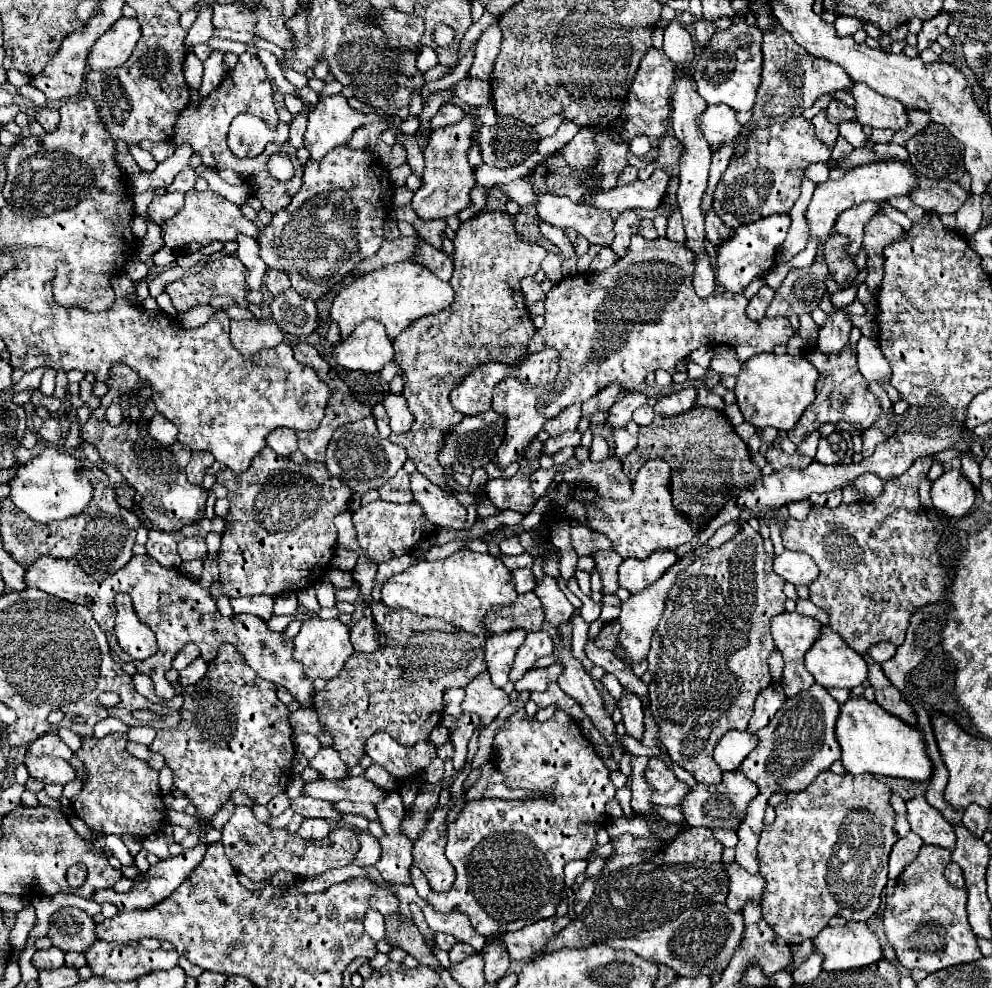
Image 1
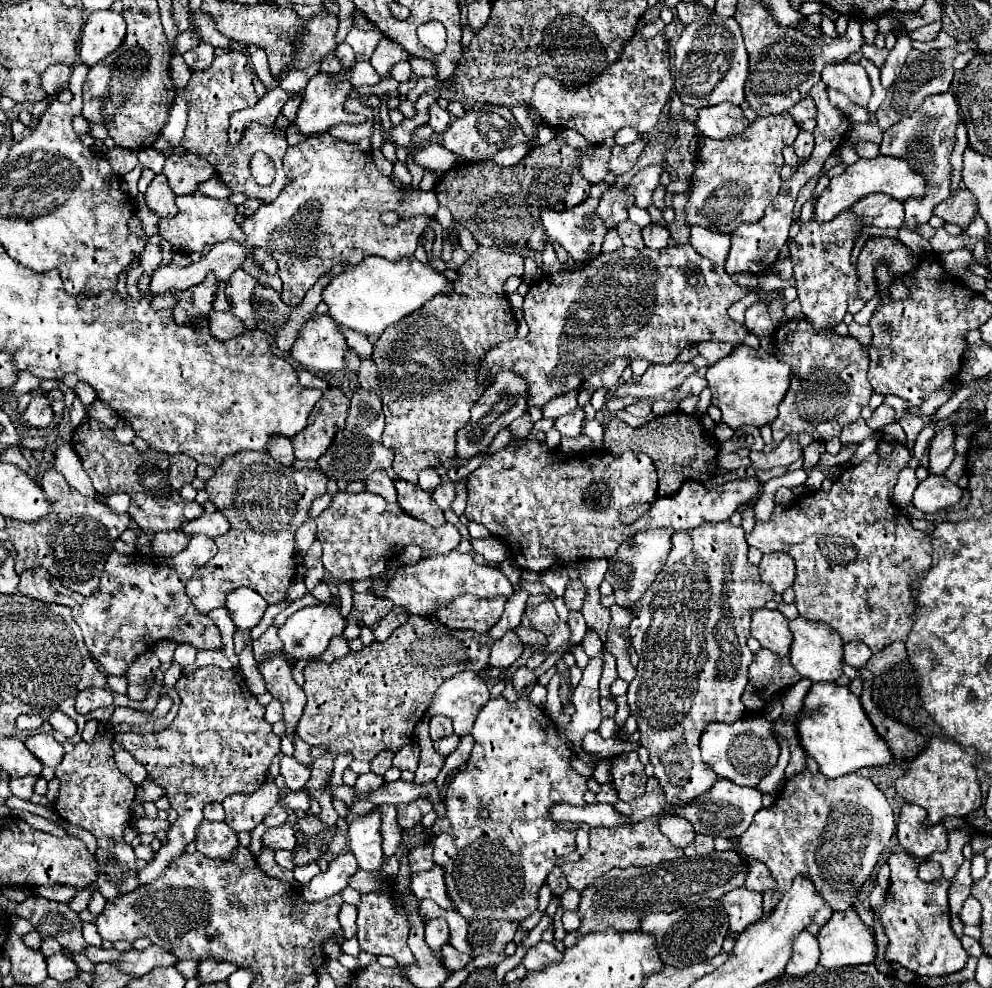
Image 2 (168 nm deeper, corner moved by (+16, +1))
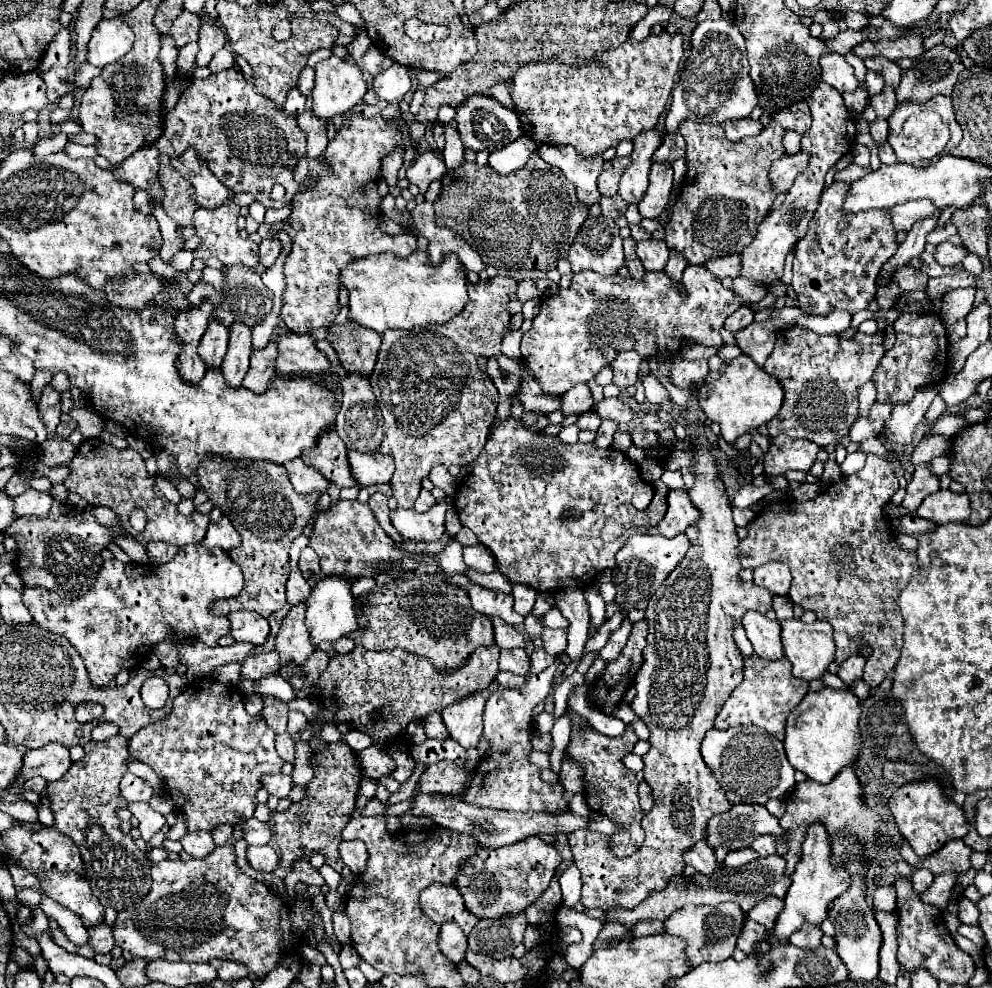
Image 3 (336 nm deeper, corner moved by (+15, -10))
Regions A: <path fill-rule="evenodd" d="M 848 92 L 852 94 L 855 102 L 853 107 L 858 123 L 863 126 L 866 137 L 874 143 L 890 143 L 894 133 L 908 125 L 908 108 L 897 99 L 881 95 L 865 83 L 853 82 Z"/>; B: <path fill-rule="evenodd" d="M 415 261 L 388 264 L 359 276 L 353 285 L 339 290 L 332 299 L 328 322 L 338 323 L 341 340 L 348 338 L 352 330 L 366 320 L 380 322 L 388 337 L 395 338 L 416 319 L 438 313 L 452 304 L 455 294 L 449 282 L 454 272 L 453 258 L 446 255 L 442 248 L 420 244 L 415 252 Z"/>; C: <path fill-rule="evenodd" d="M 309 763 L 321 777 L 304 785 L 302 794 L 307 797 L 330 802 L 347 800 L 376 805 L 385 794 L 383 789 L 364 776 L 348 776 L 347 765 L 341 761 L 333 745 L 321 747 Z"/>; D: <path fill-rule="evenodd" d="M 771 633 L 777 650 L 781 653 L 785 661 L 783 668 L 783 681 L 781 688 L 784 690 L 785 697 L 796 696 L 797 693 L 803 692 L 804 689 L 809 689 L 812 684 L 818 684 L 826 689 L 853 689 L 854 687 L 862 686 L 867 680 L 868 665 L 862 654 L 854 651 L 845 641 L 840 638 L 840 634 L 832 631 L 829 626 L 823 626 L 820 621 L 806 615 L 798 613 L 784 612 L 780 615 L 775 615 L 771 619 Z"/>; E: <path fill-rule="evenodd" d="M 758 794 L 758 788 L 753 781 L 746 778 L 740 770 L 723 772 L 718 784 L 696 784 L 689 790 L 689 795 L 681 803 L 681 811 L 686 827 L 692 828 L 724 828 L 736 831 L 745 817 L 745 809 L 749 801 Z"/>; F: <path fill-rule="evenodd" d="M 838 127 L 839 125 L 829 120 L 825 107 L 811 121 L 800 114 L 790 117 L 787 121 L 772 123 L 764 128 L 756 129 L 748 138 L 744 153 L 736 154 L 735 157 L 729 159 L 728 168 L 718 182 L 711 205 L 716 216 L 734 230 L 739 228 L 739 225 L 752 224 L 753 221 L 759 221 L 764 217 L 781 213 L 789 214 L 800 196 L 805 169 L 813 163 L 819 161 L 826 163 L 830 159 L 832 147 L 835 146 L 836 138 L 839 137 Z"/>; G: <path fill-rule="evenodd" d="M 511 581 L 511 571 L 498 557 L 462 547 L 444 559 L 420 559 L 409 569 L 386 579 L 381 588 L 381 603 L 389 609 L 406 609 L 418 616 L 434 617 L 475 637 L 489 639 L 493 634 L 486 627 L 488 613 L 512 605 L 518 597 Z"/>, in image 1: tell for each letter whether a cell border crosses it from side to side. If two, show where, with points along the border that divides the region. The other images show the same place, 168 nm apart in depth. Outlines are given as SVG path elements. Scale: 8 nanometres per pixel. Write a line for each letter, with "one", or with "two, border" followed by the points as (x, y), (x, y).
A: two, border (863, 126), (867, 124), (877, 128), (890, 128), (894, 132)
B: two, border (416, 263), (420, 263), (441, 280), (448, 282)
C: two, border (347, 775), (338, 779), (324, 779), (320, 777)
D: two, border (823, 626), (819, 637), (804, 655), (804, 666), (815, 683)
E: one
F: two, border (811, 120), (814, 134), (831, 148)
G: one

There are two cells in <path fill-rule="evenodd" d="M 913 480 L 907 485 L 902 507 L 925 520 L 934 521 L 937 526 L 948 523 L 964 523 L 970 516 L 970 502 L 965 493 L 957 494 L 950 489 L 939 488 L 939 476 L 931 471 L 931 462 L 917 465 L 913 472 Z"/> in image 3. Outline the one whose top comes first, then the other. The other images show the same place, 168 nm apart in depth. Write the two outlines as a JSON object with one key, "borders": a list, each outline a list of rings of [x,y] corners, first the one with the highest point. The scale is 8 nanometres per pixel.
{"borders":[[[[924,462],[917,465],[913,472],[913,480],[907,485],[906,494],[902,507],[916,514],[917,508],[927,495],[939,491],[939,476],[931,471],[931,462]]],[[[939,489],[923,499],[917,508],[916,515],[925,520],[934,521],[939,526],[952,522],[967,522],[970,511],[967,494],[957,494],[950,489]]]]}

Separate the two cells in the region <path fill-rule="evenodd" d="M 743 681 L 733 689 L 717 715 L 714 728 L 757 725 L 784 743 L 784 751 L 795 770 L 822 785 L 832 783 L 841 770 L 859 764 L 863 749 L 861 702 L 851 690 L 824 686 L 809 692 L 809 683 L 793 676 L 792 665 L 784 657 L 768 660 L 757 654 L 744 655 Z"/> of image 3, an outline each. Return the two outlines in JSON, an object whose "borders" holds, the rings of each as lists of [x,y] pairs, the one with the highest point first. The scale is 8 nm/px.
{"borders":[[[[757,654],[744,655],[744,664],[743,681],[733,689],[729,699],[721,707],[714,728],[724,730],[757,725],[770,735],[776,736],[779,741],[784,741],[787,717],[808,693],[809,683],[793,676],[792,665],[784,656],[782,659],[768,660],[758,657]]],[[[824,686],[819,691],[806,693],[803,700],[794,707],[787,717],[785,726],[784,751],[789,763],[795,770],[807,775],[808,780],[817,781],[822,785],[832,783],[841,774],[841,770],[859,764],[863,749],[860,717],[861,702],[851,690],[835,690]]]]}

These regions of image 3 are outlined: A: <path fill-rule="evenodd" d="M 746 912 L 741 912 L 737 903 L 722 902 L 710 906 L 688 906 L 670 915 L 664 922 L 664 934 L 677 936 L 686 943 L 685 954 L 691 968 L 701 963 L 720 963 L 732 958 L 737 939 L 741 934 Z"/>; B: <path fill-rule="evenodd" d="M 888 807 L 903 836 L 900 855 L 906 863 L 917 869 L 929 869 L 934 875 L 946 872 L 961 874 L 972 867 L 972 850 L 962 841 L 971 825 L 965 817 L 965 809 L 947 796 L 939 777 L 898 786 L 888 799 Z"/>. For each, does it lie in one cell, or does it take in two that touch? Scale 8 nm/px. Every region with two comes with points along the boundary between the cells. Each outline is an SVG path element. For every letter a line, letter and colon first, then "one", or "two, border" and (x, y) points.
A: one
B: two, border (903, 838), (920, 855), (931, 854), (951, 838), (961, 839)

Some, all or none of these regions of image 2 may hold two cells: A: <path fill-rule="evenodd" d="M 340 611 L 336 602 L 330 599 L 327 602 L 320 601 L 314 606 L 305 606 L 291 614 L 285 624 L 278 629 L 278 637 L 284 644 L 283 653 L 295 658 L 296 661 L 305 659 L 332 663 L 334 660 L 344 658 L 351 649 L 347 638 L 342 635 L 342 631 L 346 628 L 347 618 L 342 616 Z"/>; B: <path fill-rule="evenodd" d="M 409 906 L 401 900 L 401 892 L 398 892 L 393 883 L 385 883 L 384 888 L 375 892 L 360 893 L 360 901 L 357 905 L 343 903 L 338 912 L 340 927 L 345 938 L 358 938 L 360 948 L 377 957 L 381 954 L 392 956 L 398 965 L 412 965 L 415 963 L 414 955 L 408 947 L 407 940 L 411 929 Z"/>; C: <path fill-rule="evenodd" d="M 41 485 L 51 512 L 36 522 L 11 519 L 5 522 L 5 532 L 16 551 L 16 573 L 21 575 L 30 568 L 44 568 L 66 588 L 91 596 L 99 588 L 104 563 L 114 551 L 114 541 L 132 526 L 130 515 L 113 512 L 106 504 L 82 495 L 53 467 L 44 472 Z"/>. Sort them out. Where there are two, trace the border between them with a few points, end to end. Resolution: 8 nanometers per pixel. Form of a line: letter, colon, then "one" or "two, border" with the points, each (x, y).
A: two, border (341, 635), (336, 634), (316, 659)
B: two, border (355, 905), (356, 920), (356, 935)
C: one

